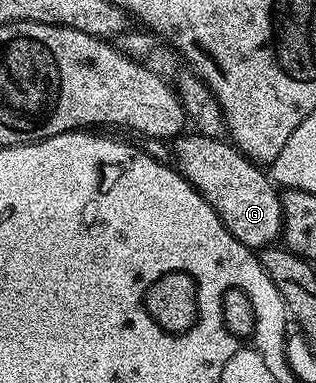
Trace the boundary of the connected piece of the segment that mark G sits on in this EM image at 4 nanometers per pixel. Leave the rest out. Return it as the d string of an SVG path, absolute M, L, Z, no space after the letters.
M190 131L179 136L173 142L172 148L176 154L176 168L182 174L182 178L188 183L192 183L194 190L210 204L212 211L216 211L216 215L220 215L224 227L228 227L228 231L232 231L232 235L236 235L236 239L240 239L240 243L244 243L244 247L261 251L273 246L281 238L282 199L279 190L269 176L249 157L238 152L229 140L204 137L197 131Z

